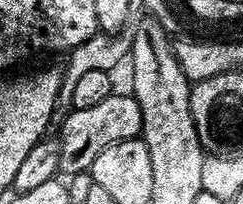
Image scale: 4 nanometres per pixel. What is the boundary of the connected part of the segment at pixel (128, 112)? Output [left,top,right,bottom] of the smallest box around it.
[58,93,143,176]

